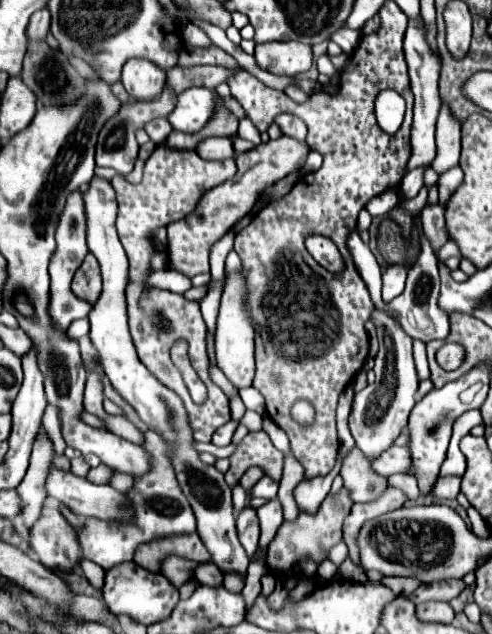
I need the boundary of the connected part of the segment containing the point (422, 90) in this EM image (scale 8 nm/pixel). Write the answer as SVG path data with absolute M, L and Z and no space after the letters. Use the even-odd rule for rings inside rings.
M421 18L417 22L409 22L407 34L405 34L405 58L409 64L409 78L411 78L411 90L415 94L415 118L413 118L413 128L411 128L411 146L413 154L407 164L407 170L415 166L425 166L435 158L435 122L439 114L439 92L437 92L437 82L439 82L439 60L431 52L429 44L425 42L425 28Z

